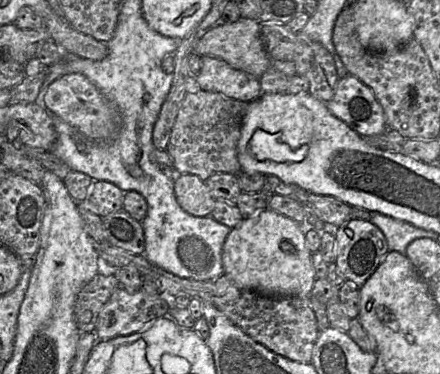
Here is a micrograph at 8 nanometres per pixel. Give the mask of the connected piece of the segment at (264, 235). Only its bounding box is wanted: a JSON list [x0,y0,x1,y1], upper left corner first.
[222,208,315,298]

